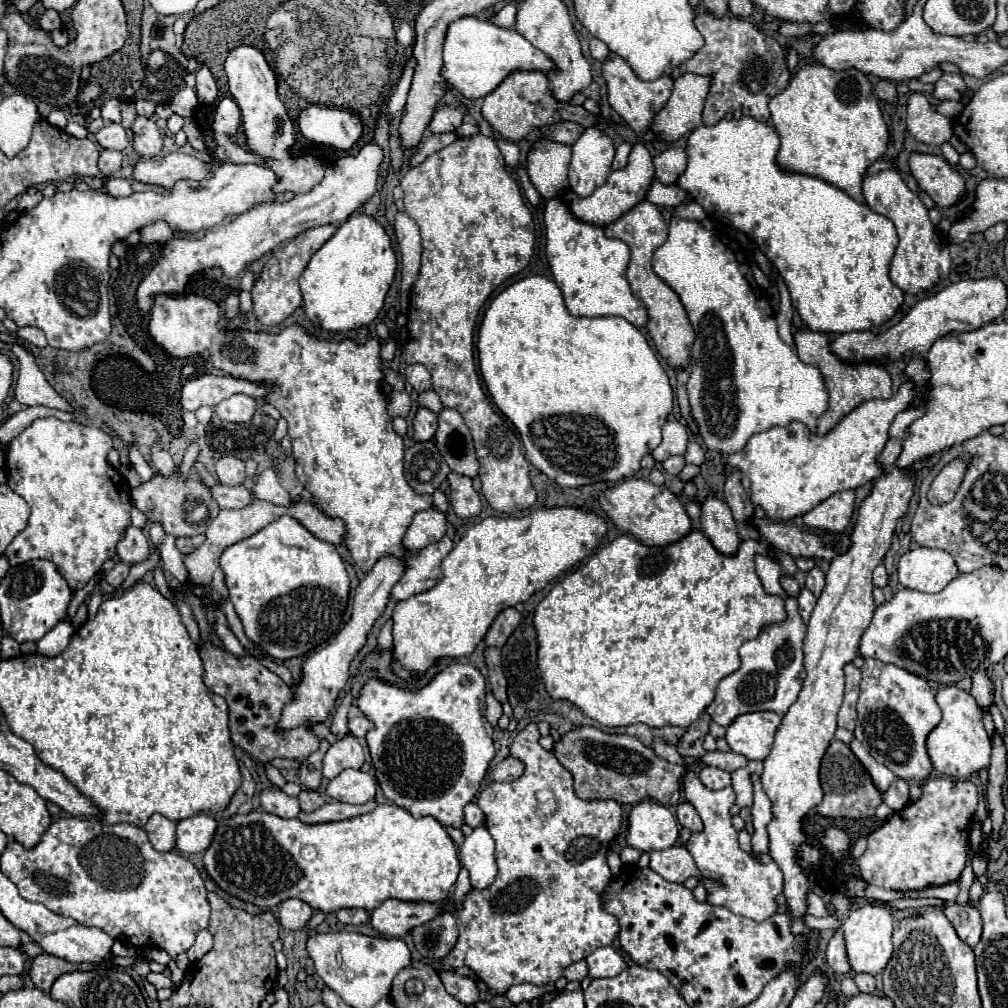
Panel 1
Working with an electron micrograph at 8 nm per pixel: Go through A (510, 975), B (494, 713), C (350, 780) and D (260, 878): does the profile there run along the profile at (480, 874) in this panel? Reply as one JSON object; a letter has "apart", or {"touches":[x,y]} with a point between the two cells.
{"A":{"touches":[493,857]},"B":"apart","C":"apart","D":{"touches":[458,857]}}

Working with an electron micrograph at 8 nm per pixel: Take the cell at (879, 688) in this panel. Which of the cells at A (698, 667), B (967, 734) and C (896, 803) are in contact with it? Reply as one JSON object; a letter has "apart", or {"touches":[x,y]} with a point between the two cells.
{"A":"apart","B":{"touches":[932,729]},"C":{"touches":[903,779]}}

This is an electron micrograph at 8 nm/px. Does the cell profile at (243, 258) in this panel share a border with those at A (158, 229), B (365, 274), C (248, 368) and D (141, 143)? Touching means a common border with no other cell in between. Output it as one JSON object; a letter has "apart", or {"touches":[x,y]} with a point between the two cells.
{"A":{"touches":[169,239]},"B":{"touches":[350,215]},"C":{"touches":[162,293]},"D":"apart"}

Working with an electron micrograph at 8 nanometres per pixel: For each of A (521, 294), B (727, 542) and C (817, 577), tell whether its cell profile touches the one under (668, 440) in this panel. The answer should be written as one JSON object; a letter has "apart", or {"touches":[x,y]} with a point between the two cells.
{"A":{"touches":[661,436]},"B":"apart","C":"apart"}

